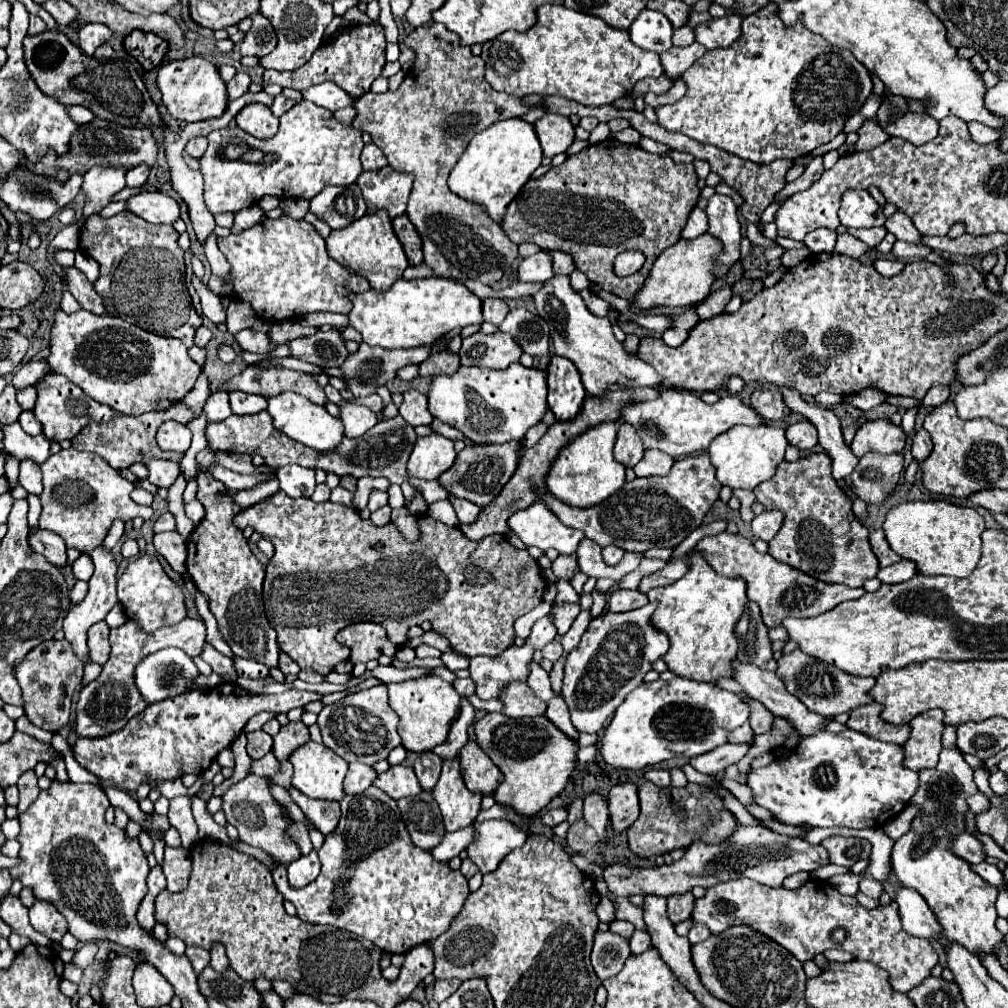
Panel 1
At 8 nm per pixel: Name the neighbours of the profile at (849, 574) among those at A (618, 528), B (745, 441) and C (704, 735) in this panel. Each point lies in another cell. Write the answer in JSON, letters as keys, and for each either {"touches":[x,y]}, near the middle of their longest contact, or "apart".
{"A":"apart","B":{"touches":[771,477]},"C":"apart"}

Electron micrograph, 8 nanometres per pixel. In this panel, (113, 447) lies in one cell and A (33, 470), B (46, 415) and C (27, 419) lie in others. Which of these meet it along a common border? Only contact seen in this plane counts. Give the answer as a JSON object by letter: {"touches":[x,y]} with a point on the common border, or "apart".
{"A":"apart","B":{"touches":[96,421]},"C":"apart"}

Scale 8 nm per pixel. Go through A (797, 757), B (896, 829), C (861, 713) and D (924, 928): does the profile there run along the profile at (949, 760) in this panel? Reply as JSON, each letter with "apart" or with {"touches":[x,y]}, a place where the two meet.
{"A":{"touches":[917,787]},"B":{"touches":[911,821]},"C":"apart","D":{"touches":[927,906]}}

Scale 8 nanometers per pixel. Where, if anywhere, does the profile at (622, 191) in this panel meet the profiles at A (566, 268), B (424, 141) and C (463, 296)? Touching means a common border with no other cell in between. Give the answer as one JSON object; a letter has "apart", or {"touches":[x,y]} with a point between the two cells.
{"A":{"touches":[565,252]},"B":{"touches":[509,237]},"C":"apart"}

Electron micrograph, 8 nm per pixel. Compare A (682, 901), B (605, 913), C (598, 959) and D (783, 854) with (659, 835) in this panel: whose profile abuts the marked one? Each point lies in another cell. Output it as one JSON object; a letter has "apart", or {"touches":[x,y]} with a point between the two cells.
{"A":"apart","B":"apart","C":"apart","D":{"touches":[711,843]}}

